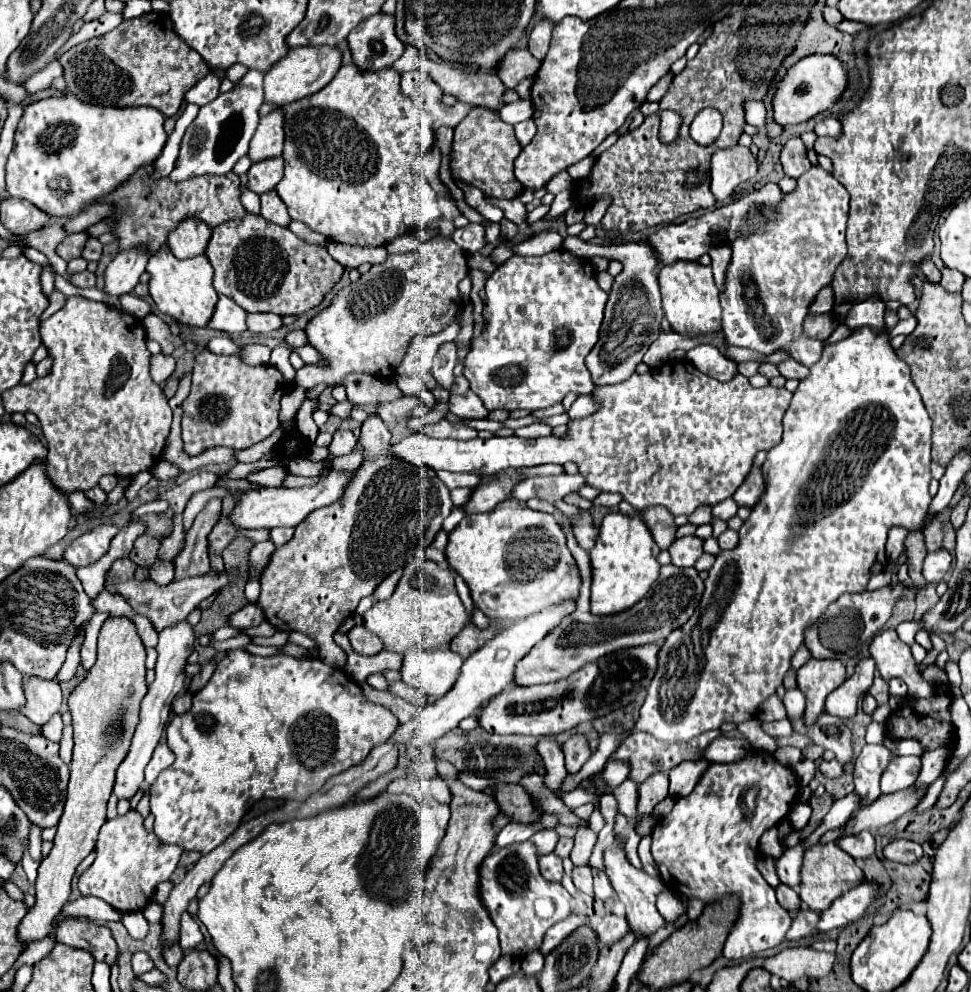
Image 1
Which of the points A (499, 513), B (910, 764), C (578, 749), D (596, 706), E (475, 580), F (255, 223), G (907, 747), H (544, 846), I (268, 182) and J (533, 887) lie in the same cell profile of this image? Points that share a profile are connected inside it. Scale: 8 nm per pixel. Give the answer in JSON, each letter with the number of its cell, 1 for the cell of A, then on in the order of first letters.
{"A":1,"B":2,"C":3,"D":4,"E":1,"F":5,"G":6,"H":7,"I":8,"J":9}

